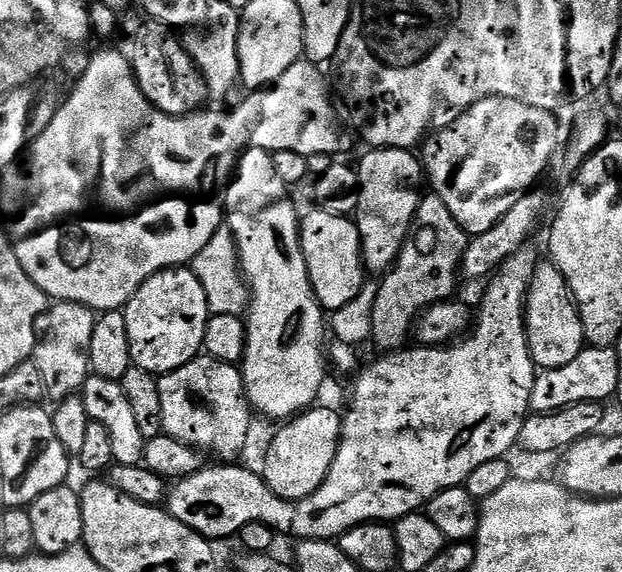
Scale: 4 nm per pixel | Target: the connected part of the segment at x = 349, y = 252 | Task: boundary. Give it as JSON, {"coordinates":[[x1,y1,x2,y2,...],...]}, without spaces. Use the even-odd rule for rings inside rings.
{"coordinates":[[321,206,315,207,315,212,310,212,301,217,300,220,302,226,302,249,304,250,304,262,308,262,308,276,312,282,312,290,316,294,318,303,322,305,323,309,327,313,335,312,335,314,341,313,344,306,348,306,348,302,352,302,352,298,356,298,356,294,360,294,360,290,367,287,368,280,368,269,366,264,362,261,362,239,360,238,360,230,358,229,357,223,350,216,337,216,331,212,324,211]]}

